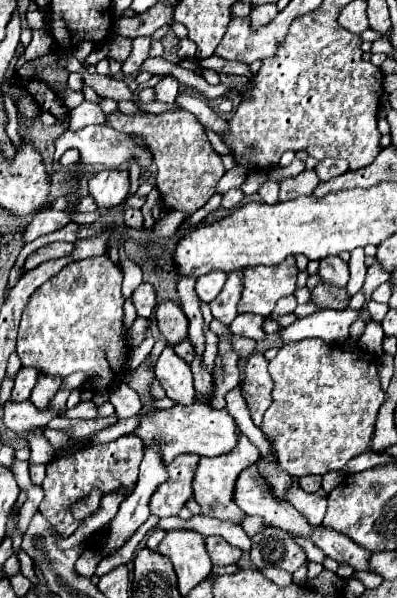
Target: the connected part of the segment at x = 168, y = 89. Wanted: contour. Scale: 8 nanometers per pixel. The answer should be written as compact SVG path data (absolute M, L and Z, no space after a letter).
M165 77L163 81L159 81L155 85L155 101L161 101L161 103L173 103L175 97L179 93L179 83L175 77Z

